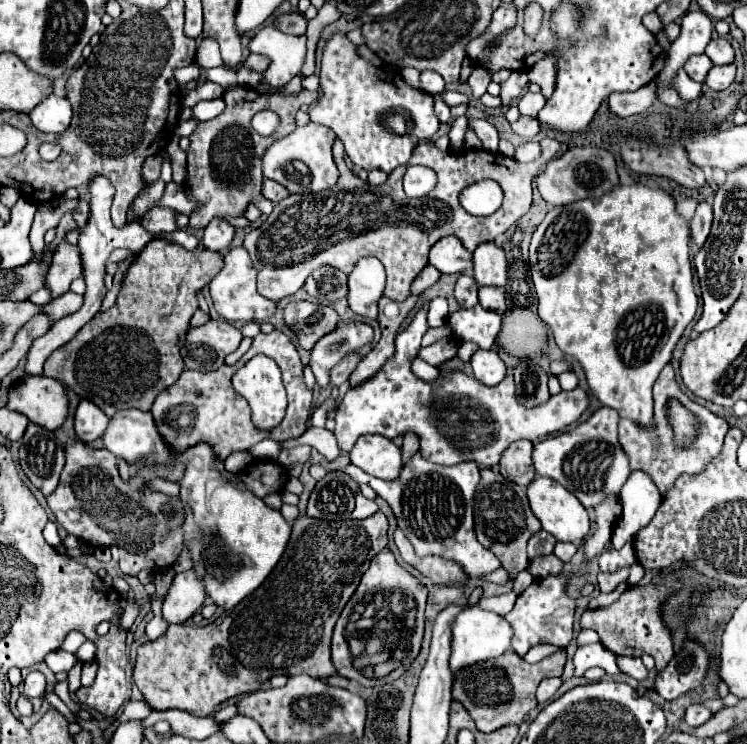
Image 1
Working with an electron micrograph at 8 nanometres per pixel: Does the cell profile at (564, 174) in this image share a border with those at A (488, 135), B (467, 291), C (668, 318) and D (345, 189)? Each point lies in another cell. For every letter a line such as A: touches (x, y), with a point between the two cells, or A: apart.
A: apart
B: apart
C: touches (585, 199)
D: touches (548, 162)

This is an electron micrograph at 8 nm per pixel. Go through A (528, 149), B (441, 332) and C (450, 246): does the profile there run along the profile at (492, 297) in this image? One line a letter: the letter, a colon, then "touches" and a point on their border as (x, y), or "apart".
A: apart
B: apart
C: apart

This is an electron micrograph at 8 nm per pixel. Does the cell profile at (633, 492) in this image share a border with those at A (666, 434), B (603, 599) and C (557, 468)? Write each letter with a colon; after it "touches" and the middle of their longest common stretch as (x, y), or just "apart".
A: touches (650, 479)
B: apart
C: touches (624, 483)

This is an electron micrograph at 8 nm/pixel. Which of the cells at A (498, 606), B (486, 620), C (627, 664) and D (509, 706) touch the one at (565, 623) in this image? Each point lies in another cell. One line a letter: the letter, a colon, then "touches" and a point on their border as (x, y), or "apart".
A: touches (513, 606)
B: touches (511, 630)
C: apart
D: touches (516, 653)

